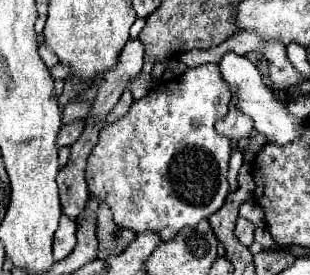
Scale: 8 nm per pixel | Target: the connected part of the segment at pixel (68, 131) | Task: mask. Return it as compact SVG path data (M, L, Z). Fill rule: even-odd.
M74 121L74 123L70 123L70 125L64 125L64 127L60 129L60 133L58 133L58 139L56 139L58 149L60 149L60 147L70 147L70 145L80 137L82 129L84 129L84 121Z

